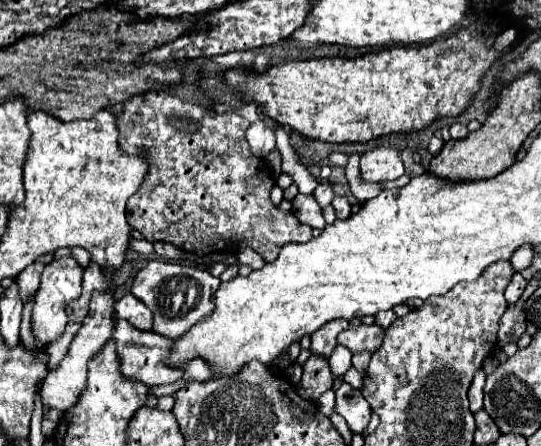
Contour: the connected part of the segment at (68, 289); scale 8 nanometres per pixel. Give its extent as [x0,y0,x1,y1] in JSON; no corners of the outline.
[31,255,83,345]

